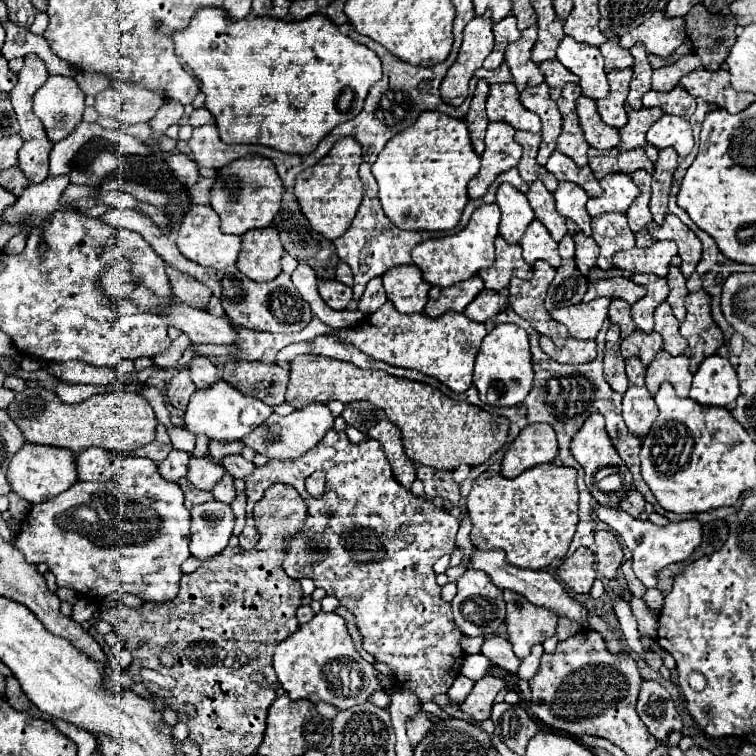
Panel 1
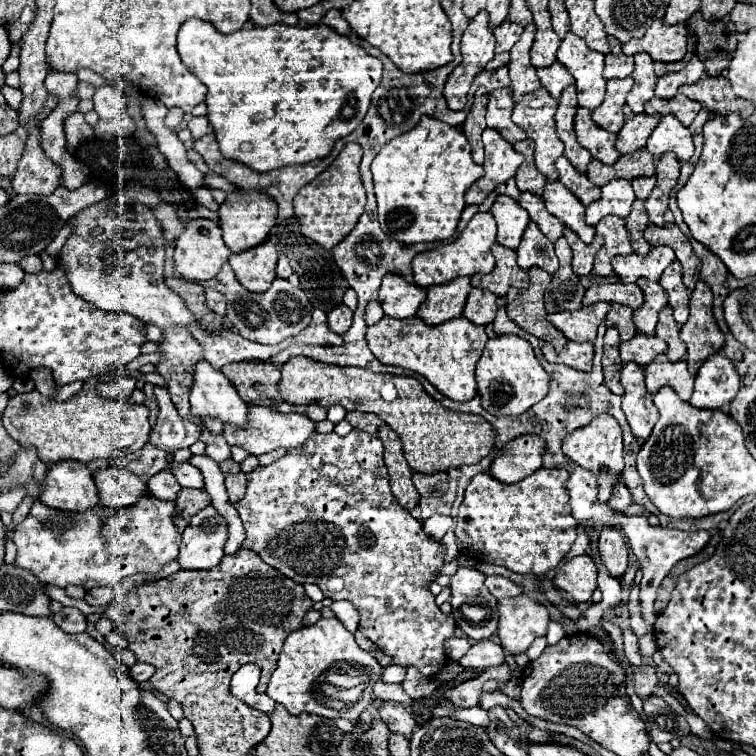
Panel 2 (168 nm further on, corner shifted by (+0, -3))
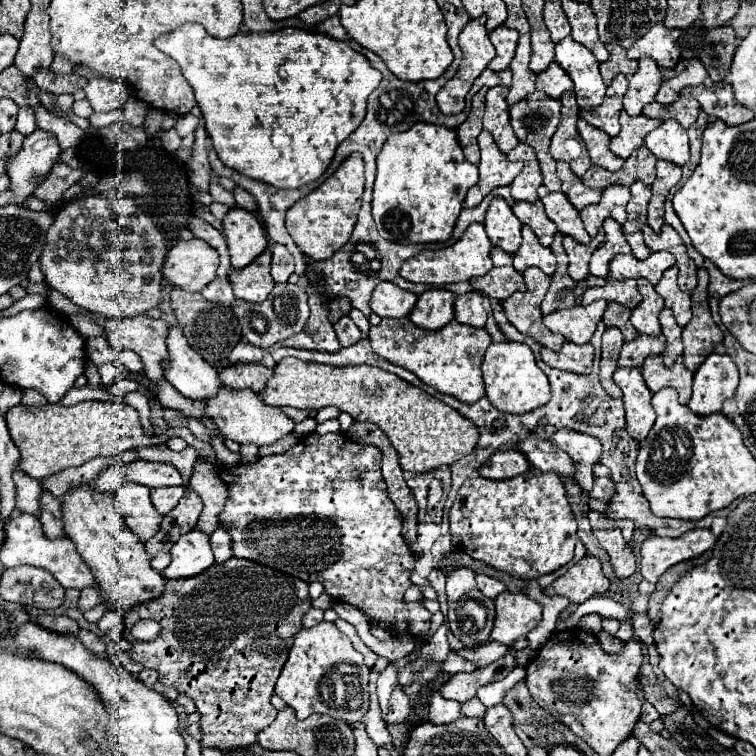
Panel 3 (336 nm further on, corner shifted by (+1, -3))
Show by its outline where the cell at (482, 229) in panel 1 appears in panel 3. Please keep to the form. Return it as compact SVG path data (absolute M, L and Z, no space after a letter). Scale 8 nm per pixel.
M471 223L463 237L455 241L449 247L437 249L437 251L421 251L415 257L407 259L401 267L401 275L413 283L427 283L427 285L445 285L445 283L457 283L467 281L471 277L481 277L491 271L491 239L485 233L483 223Z

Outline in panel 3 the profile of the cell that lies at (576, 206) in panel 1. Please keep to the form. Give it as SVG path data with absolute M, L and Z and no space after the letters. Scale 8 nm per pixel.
M545 185L539 187L539 199L545 205L547 217L557 225L557 229L563 235L571 235L579 243L589 243L591 237L587 235L583 221L579 217L579 211L571 207L571 201L559 191L559 193L549 193Z

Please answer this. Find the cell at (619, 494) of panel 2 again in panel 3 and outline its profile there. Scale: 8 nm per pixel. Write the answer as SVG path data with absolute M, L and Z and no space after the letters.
M597 477L595 487L591 489L589 495L595 499L601 499L601 501L607 501L615 495L615 483L609 477Z

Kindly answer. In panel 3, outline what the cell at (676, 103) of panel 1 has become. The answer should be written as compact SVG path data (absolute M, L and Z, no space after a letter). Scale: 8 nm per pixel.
M677 99L671 105L651 103L643 107L643 115L653 119L677 119L683 129L689 129L699 115L699 103L695 99Z

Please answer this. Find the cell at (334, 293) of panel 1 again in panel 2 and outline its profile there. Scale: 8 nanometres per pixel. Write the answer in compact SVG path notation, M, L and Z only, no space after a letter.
M340 305L328 313L328 327L334 333L344 335L350 329L350 325L352 325L352 311L348 311L346 305Z

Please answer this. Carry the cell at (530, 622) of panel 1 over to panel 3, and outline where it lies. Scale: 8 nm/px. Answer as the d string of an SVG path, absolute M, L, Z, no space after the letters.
M501 593L495 599L495 609L497 617L491 639L507 647L533 631L541 621L541 605L525 593Z

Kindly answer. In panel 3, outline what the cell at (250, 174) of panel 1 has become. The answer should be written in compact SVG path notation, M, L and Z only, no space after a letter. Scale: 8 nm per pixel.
M233 207L223 217L223 233L231 253L231 265L241 269L249 265L269 245L265 227L253 211Z

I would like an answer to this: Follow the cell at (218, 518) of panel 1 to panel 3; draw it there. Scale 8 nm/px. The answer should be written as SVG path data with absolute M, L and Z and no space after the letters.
M193 529L187 535L181 535L181 539L171 549L171 563L163 571L167 579L183 579L193 577L205 571L215 563L211 541L205 531Z

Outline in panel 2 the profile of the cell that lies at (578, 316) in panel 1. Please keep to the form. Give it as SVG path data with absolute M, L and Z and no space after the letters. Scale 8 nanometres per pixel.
M596 303L590 307L582 307L578 311L560 311L548 315L548 321L562 331L570 341L584 343L596 339L598 325L606 319L610 305L608 303Z

